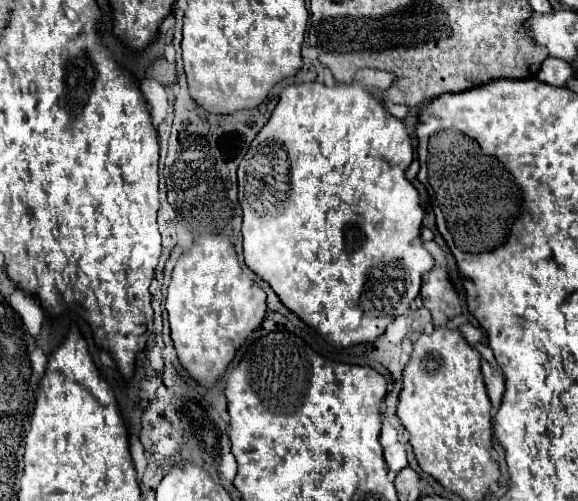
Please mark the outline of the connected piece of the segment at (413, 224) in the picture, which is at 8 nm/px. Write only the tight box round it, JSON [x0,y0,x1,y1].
[239,70,433,348]

